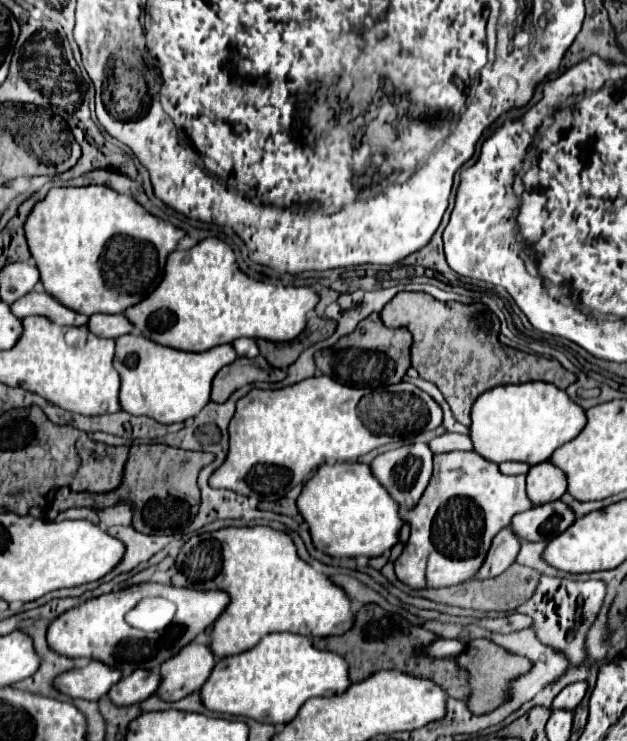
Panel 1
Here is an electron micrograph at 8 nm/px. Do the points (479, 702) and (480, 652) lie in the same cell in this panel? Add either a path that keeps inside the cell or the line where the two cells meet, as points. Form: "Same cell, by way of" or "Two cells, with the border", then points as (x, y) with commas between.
Same cell, by way of (488, 677)

